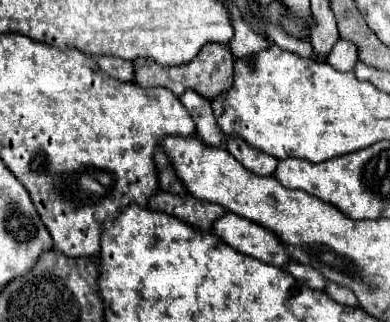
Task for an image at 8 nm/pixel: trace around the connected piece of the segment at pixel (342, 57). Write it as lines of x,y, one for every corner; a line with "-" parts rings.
338,40
336,46
332,48
332,52
328,54
326,62
336,70
352,70
354,64
358,62
356,46
348,40

